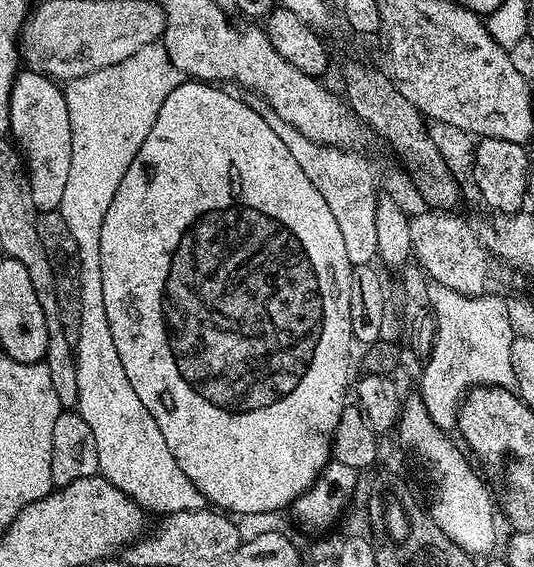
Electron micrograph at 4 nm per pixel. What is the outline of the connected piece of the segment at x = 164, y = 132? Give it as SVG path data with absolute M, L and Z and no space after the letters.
M184 79L174 91L166 97L162 103L161 110L158 111L157 121L150 128L150 133L142 147L138 148L138 153L134 161L130 163L129 170L123 175L122 181L118 184L118 189L114 192L113 202L110 207L106 207L106 219L102 219L102 239L101 239L101 269L102 269L102 292L103 302L106 305L106 316L110 323L110 332L114 335L114 351L118 351L118 356L122 359L122 365L126 369L126 379L130 379L130 387L134 387L138 399L142 399L142 407L154 415L158 423L158 431L162 439L166 439L166 447L170 447L170 455L178 463L182 471L190 478L190 483L202 491L205 502L217 510L228 515L236 513L272 513L275 509L287 510L293 501L297 501L301 495L316 482L318 475L324 470L333 456L333 437L338 427L339 417L346 404L346 398L350 393L350 381L348 385L348 360L352 357L352 345L354 338L350 327L350 291L352 290L352 270L354 266L350 259L346 259L346 246L342 240L342 231L338 227L338 222L334 219L334 214L330 212L330 207L326 204L326 199L322 199L322 194L318 192L318 187L310 183L310 179L303 173L302 167L298 167L294 155L290 155L290 147L278 139L274 127L270 127L268 117L260 114L258 110L251 109L244 101L239 101L232 93L227 93L227 88L217 87L212 83L205 83L195 79Z

